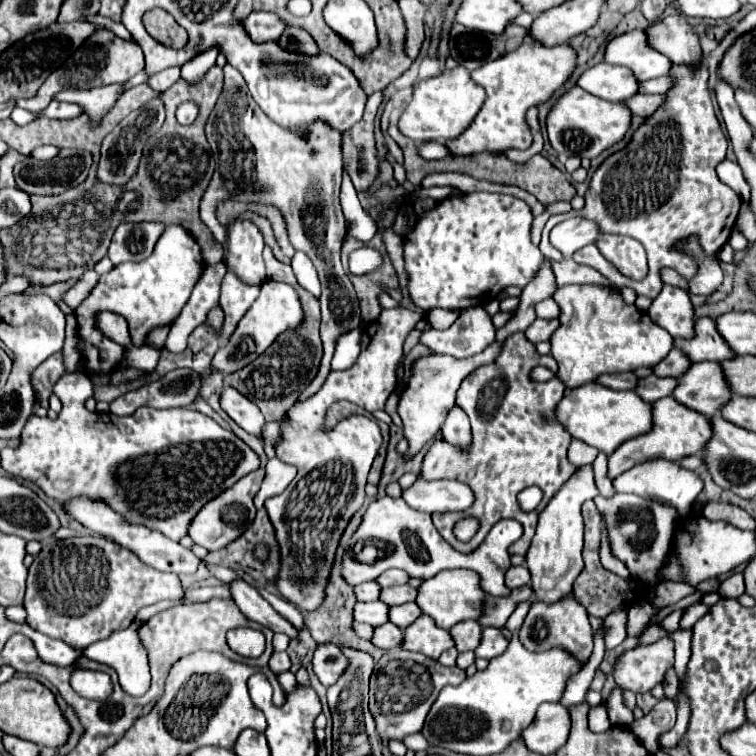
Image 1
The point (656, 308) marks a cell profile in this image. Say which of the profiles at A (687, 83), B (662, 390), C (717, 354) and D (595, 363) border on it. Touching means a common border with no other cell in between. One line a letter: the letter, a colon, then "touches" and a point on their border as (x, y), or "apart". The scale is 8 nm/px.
A: touches (658, 293)
B: apart
C: touches (694, 333)
D: touches (660, 326)

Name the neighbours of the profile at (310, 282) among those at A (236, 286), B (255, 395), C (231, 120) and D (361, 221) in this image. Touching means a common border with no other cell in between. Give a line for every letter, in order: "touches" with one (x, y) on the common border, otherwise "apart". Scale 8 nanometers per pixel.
A: apart
B: touches (300, 284)
C: touches (314, 266)
D: apart

